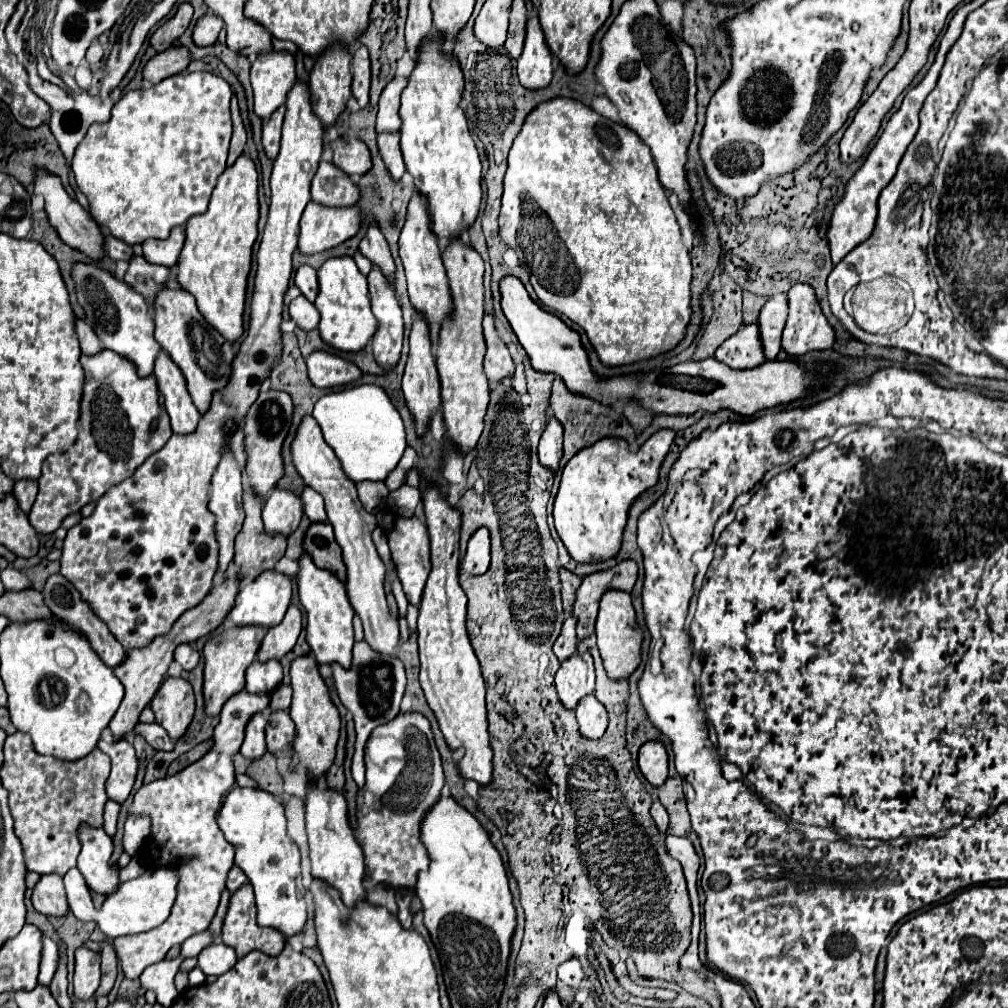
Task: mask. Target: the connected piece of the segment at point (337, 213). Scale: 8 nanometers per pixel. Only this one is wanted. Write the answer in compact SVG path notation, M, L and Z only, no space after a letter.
M310 202L300 220L300 242L302 254L316 254L330 250L360 230L362 212L358 206L330 208L318 202Z

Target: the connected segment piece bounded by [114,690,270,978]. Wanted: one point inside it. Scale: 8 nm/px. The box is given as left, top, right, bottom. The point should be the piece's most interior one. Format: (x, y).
(183, 807)

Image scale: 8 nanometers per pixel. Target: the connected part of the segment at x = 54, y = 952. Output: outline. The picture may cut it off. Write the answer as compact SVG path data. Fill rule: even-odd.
M44 936L44 952L42 952L42 970L40 970L40 978L38 982L44 986L50 986L54 974L58 968L58 946Z

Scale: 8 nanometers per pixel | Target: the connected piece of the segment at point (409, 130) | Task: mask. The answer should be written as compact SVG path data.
M434 34L434 40L422 44L418 64L402 92L400 146L406 170L414 176L416 190L428 202L430 228L440 244L460 238L462 232L474 224L482 200L482 162L470 138L464 110L460 108L462 88L464 78L458 62L444 58L442 36Z

